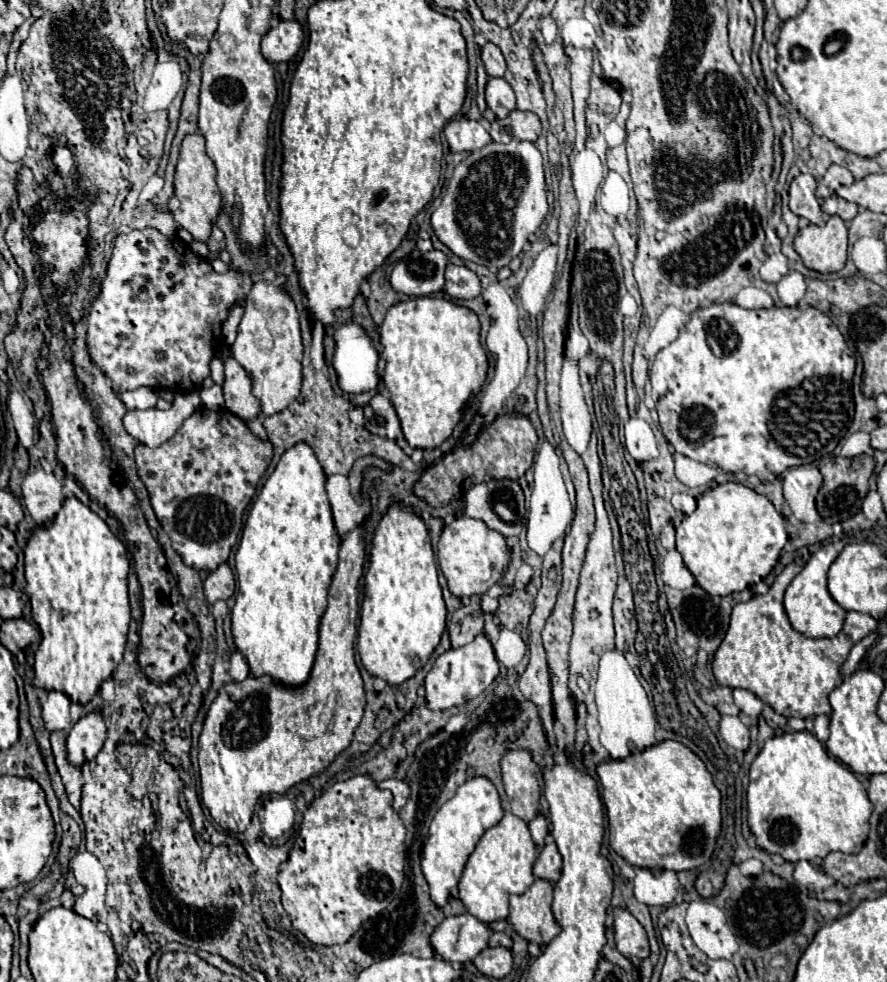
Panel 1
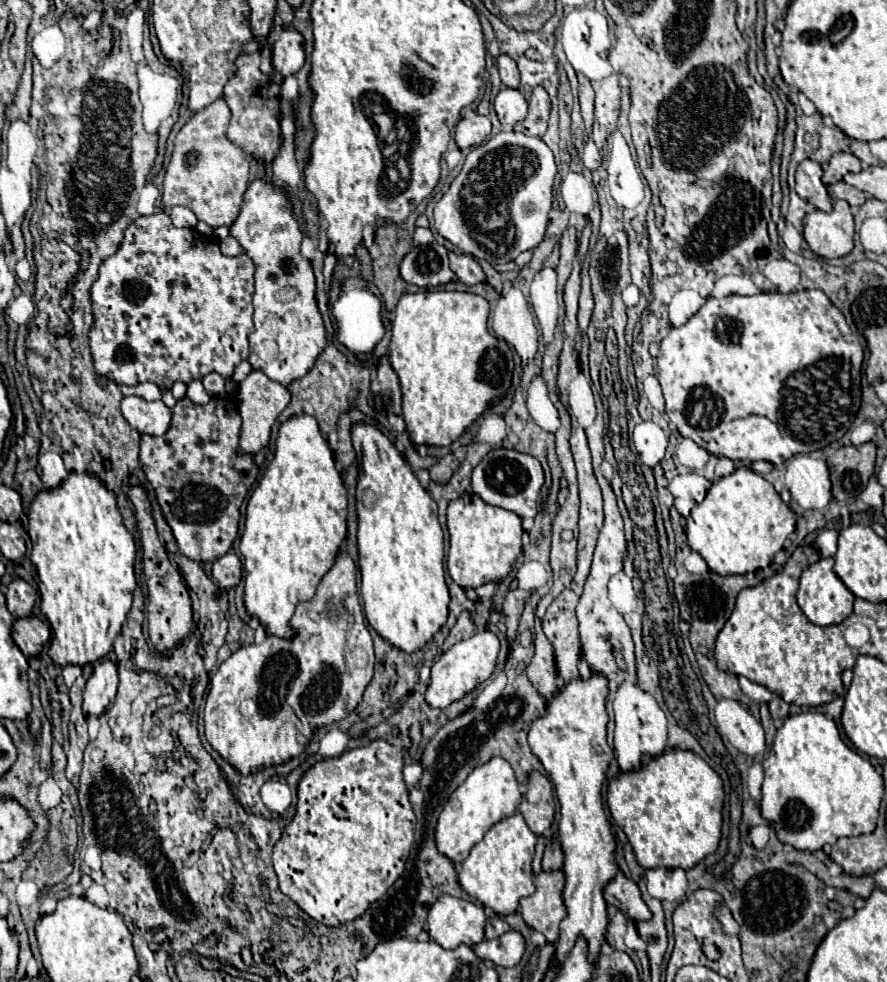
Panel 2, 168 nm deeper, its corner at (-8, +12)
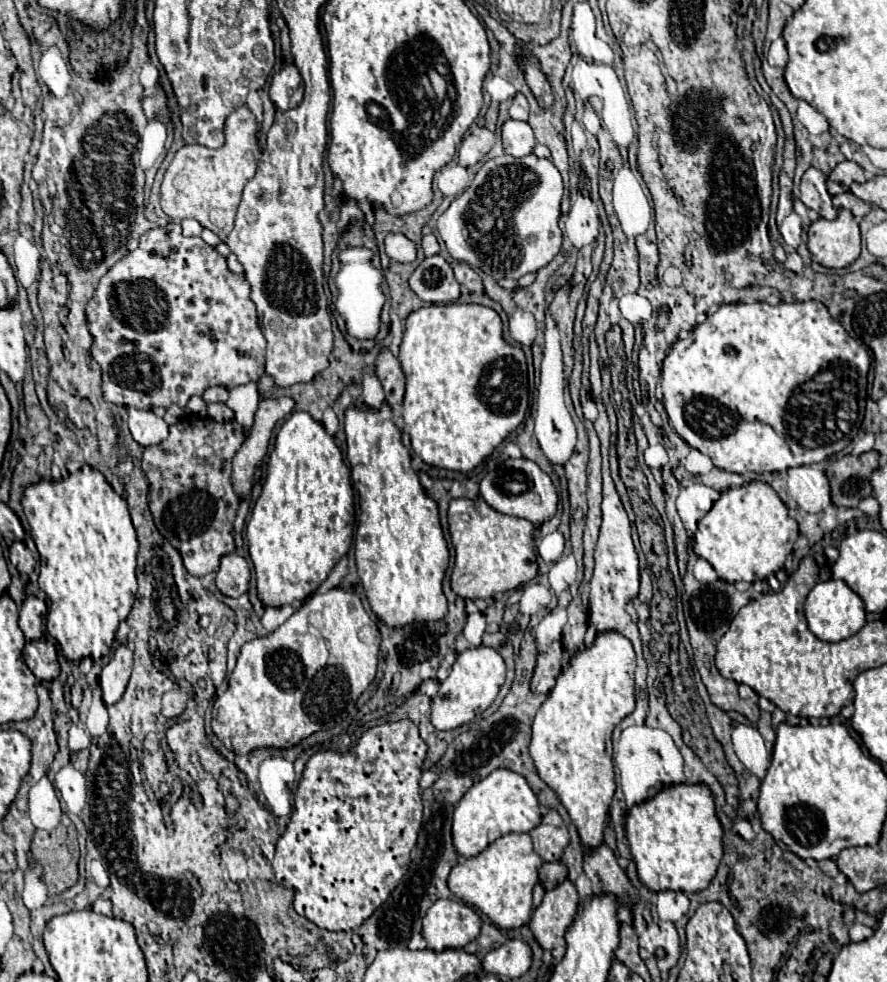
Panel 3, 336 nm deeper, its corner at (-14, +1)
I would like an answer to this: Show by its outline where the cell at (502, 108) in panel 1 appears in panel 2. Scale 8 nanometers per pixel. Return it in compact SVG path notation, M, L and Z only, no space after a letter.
M512 88L500 90L500 94L494 100L494 108L496 108L498 120L504 128L512 128L514 124L522 122L528 112L528 104L526 104L522 92L512 90Z

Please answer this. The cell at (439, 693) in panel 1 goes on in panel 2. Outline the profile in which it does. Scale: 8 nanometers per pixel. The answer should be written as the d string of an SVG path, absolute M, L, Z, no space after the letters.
M480 630L474 636L470 636L468 640L462 640L458 644L454 644L432 666L432 678L430 678L430 684L428 684L428 690L426 690L426 702L432 708L446 708L452 702L464 698L478 684L482 684L484 680L488 680L492 676L492 672L496 668L498 650L500 650L498 636L488 632L488 630Z

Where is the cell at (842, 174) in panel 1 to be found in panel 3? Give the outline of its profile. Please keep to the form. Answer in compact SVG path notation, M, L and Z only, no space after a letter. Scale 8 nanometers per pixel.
M842 161L828 175L828 191L831 196L835 196L836 193L850 191L850 183L864 183L864 181L866 181L866 177L858 163Z

